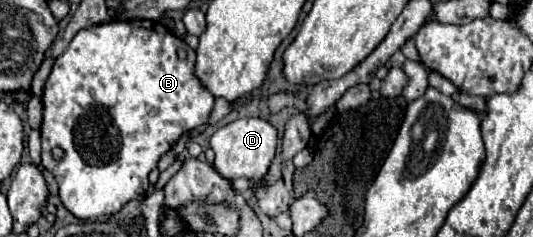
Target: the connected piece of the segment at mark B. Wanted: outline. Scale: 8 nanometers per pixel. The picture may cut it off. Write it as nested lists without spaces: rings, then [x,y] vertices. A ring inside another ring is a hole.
[[[112,20],[106,24],[84,28],[72,38],[66,52],[56,58],[54,68],[48,76],[48,82],[44,86],[44,94],[42,94],[42,102],[44,102],[44,120],[42,120],[42,128],[40,128],[40,132],[42,132],[42,164],[48,172],[54,174],[58,188],[60,188],[60,198],[62,198],[62,202],[70,214],[74,214],[80,220],[94,220],[100,216],[116,214],[130,200],[144,196],[150,188],[148,174],[156,168],[160,156],[164,152],[168,152],[184,132],[190,132],[190,130],[194,130],[206,122],[206,118],[214,106],[214,98],[210,96],[210,92],[206,92],[206,88],[202,88],[202,84],[198,84],[198,78],[194,78],[194,58],[196,58],[196,54],[186,42],[176,38],[164,24],[154,22],[154,20],[120,20],[120,22]],[[178,48],[184,48],[188,52],[186,60],[178,58],[178,54],[176,54]],[[86,120],[90,122],[92,132],[86,132]],[[56,146],[64,150],[64,156],[60,160],[56,160],[52,156],[52,148],[56,148]]]

